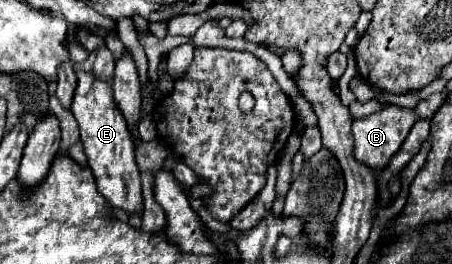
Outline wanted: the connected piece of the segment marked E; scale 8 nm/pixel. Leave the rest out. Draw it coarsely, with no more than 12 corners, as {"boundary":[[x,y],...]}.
{"boundary":[[76,71],[72,107],[98,193],[142,211],[112,83]]}

